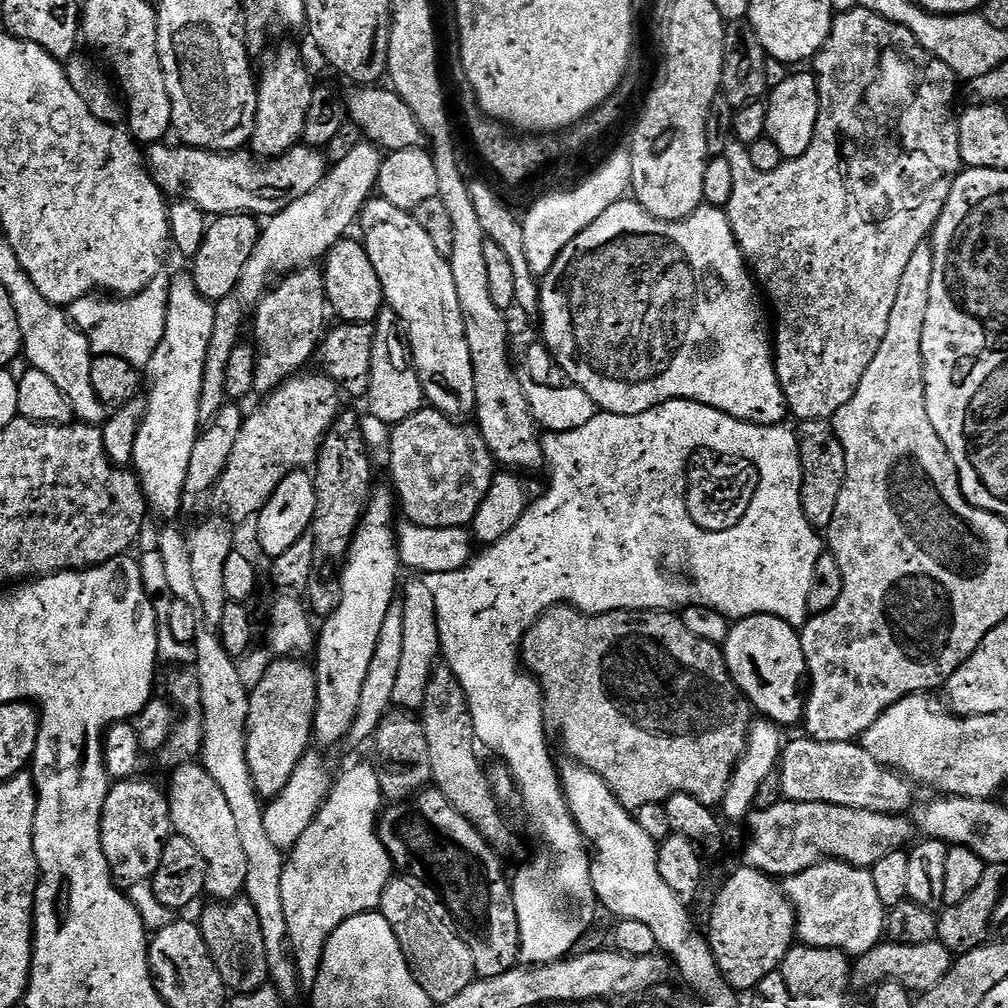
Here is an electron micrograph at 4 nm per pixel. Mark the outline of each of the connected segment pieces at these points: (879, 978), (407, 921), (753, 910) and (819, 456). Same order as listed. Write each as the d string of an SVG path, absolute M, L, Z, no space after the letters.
M931 940L922 946L906 946L905 944L894 944L881 942L875 944L868 952L855 957L850 968L850 984L853 989L865 988L871 990L885 980L898 982L909 993L919 994L928 992L935 984L952 969L954 963L953 953L948 951L945 944L939 940Z
M393 875L384 888L378 911L390 922L390 930L394 930L418 986L422 986L437 1005L477 979L474 958L464 937L450 923L440 893L429 881L419 876Z
M748 865L734 871L714 900L706 931L728 986L736 992L755 989L764 976L779 967L795 938L795 912L781 887L767 873Z
M802 420L795 425L798 455L800 456L800 505L813 528L826 530L832 521L836 493L844 481L844 451L836 437L835 427L827 420Z

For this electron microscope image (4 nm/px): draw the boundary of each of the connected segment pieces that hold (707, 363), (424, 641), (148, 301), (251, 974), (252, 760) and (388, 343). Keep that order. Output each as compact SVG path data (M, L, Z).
M625 198L619 200L614 206L610 206L610 210L606 210L606 214L602 214L598 217L590 226L586 226L586 230L582 230L582 234L575 236L565 248L558 254L558 258L554 262L554 266L550 266L550 270L539 281L540 287L540 315L538 317L538 323L544 327L544 336L542 336L542 343L548 347L548 353L552 355L555 367L560 368L569 376L571 383L575 387L582 389L589 398L592 399L593 405L599 411L609 412L610 414L626 414L627 416L633 416L634 414L642 414L646 410L656 408L660 404L664 404L667 400L693 400L699 404L705 404L710 406L714 410L718 410L722 414L730 414L730 418L738 418L742 422L747 424L779 424L785 423L784 416L789 415L788 404L784 400L782 394L782 388L776 377L776 365L774 363L774 344L770 339L770 328L764 325L764 312L766 316L766 308L762 303L761 297L758 295L757 285L754 283L754 277L745 261L744 256L740 252L740 247L736 244L736 239L732 233L732 227L728 221L727 211L719 208L710 208L707 206L701 206L696 211L691 212L684 220L659 220L654 218L649 212L644 209L640 204L632 198Z
M416 578L417 580L410 583L404 590L402 590L402 596L404 592L404 608L400 610L402 619L401 624L403 626L403 650L401 652L401 658L399 659L398 672L395 674L394 689L392 690L391 700L392 704L400 710L416 712L422 702L425 701L425 686L428 681L428 675L431 672L435 659L439 655L440 639L437 634L437 626L434 614L431 610L432 595L430 590L427 589L423 579Z
M108 294L82 296L70 305L70 319L78 331L88 339L89 349L96 356L117 356L133 366L147 365L162 334L164 313L162 304L147 294L127 298L113 298Z
M241 894L232 900L212 900L200 912L198 919L200 939L210 954L225 989L232 994L253 992L269 983L268 959L261 927L258 926L258 910L248 897Z
M276 658L273 661L273 664L261 674L256 689L251 689L244 742L244 761L248 763L252 787L264 798L276 796L284 788L297 761L309 749L308 739L311 741L314 736L312 718L316 715L316 677L313 669L309 665L307 668L303 664L305 661L300 658Z
M391 310L381 311L374 321L367 400L373 418L381 420L382 423L388 424L387 426L402 423L406 418L410 418L410 414L420 411L426 404L420 379L410 363L405 337L398 327L396 313Z

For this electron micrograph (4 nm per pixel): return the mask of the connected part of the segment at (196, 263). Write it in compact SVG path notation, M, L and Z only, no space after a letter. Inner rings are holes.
M248 214L218 216L211 223L209 228L207 225L203 229L200 248L196 255L191 257L190 275L201 296L205 296L209 302L219 302L233 295L232 292L238 284L240 269L243 267L252 245L256 242L258 224Z

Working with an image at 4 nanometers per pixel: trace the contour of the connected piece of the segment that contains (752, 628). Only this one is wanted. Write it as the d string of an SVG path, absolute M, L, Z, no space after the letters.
M747 616L729 628L732 629L722 643L724 666L749 705L777 726L799 725L806 703L802 695L806 669L799 631L777 616Z

